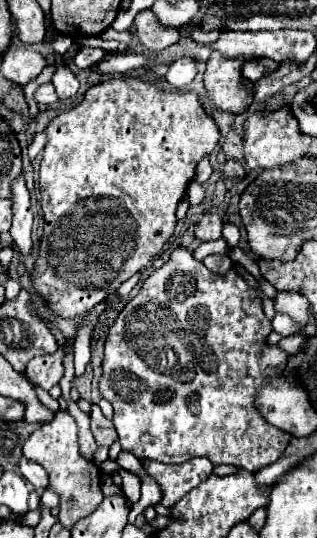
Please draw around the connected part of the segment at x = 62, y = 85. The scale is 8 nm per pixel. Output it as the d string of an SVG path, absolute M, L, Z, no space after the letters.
M56 62L56 70L54 70L54 76L52 76L52 84L56 88L56 94L60 100L66 100L66 98L74 98L76 92L78 92L78 80L74 76L74 72L68 68L68 66L62 66L60 62Z

